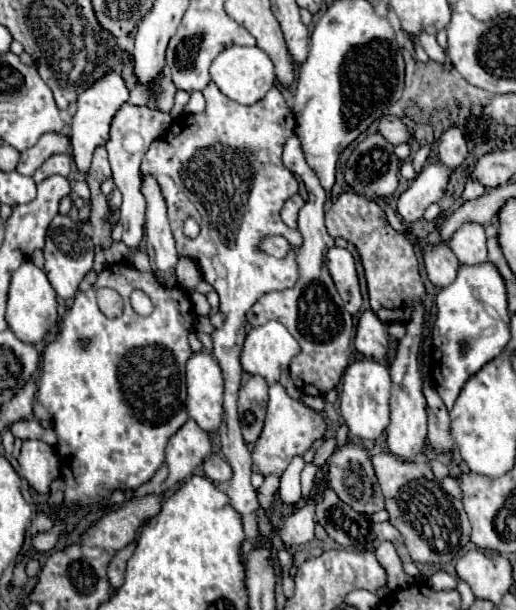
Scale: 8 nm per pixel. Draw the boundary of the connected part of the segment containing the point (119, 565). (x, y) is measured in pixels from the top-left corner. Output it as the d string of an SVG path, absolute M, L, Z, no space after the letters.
M130 542L128 546L124 546L122 550L118 550L118 552L112 556L110 566L108 566L108 578L110 578L110 586L112 586L112 588L120 588L120 586L122 586L126 562L128 562L128 558L132 556L134 548L136 548L136 542Z

